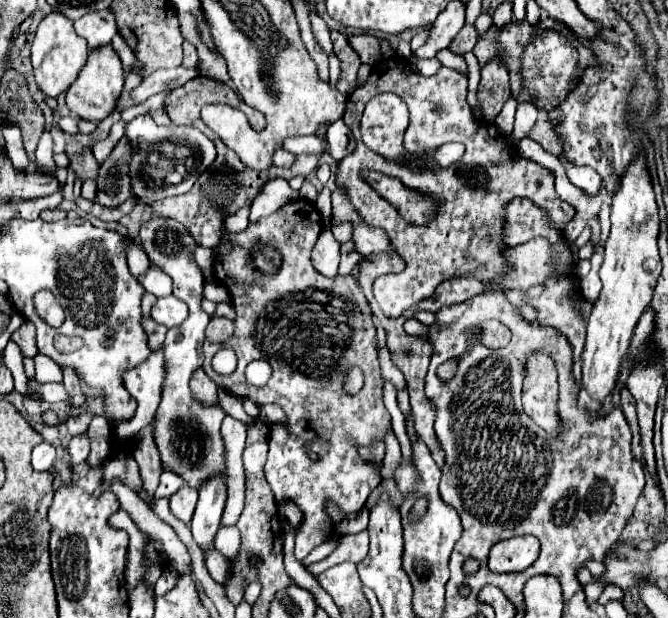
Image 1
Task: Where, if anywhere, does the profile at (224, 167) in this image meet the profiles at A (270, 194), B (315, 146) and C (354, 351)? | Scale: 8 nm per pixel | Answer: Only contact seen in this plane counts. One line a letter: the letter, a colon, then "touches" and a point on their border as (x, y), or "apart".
A: touches (265, 182)
B: touches (308, 153)
C: touches (221, 237)

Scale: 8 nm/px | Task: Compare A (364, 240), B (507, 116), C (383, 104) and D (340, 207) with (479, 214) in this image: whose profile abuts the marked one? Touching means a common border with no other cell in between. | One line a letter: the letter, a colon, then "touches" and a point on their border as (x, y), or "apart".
A: touches (382, 230)
B: touches (497, 128)
C: touches (404, 131)
D: touches (350, 204)

